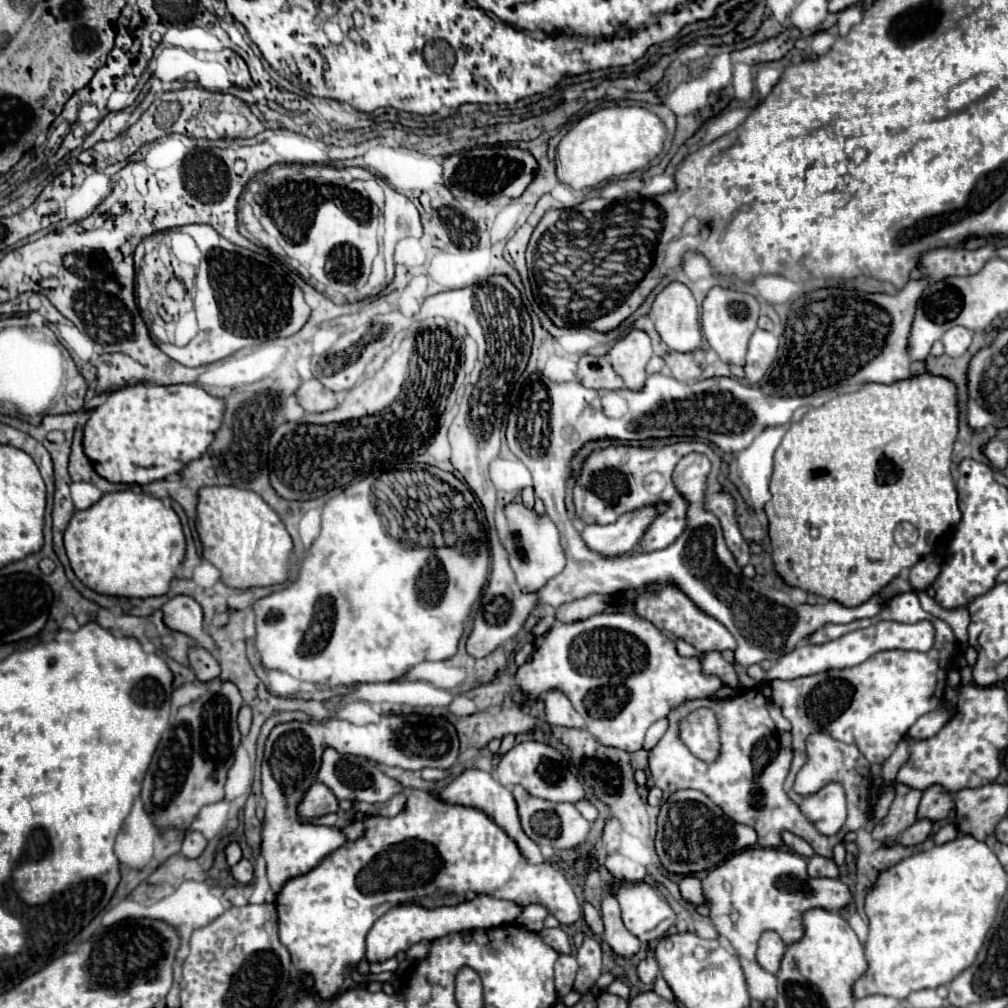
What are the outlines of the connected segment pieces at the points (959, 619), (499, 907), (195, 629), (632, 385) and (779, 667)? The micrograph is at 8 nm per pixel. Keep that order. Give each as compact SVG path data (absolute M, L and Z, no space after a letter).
M915 591L915 593L917 593L917 597L919 597L919 601L921 601L921 607L923 607L927 613L931 613L933 617L943 619L943 621L953 629L953 633L955 633L955 637L957 637L961 649L965 649L965 647L967 647L967 627L969 627L969 613L967 613L967 609L965 609L965 607L959 607L959 609L949 611L949 609L939 607L925 591L921 591L921 593Z
M479 895L473 901L463 901L457 907L435 907L425 909L421 905L399 905L389 909L383 917L375 921L371 931L367 933L367 951L365 959L369 963L387 961L395 957L401 951L407 951L411 945L419 941L435 941L451 933L459 933L463 929L489 929L489 927L501 927L515 921L521 907L517 907L511 901L493 899L489 895Z
M177 595L163 605L163 623L171 631L185 633L207 651L215 651L215 641L203 631L203 611L199 603L187 595Z
M631 331L627 337L617 341L609 351L609 361L615 373L625 381L625 387L639 391L645 385L645 365L651 359L651 339L643 331Z
M873 625L867 629L859 629L859 631L851 631L849 635L843 635L835 641L823 643L823 645L815 645L815 643L801 643L793 653L781 657L771 671L763 671L759 665L751 665L747 669L747 675L751 679L755 679L757 683L761 681L773 681L773 679L797 679L797 677L807 677L807 675L815 675L815 673L823 673L829 669L845 669L845 667L853 667L863 663L865 659L869 659L871 655L879 653L881 647L873 647Z

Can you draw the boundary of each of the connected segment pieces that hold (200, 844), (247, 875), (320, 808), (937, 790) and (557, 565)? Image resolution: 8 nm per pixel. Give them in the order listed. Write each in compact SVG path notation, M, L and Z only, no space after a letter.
M189 831L183 839L183 845L181 845L181 853L189 859L197 859L207 847L207 839L199 833L199 831Z
M241 859L233 869L231 869L233 877L239 881L239 883L251 883L253 879L253 865L247 861L247 859Z
M317 781L305 795L301 807L299 807L299 815L305 819L319 819L327 813L335 813L339 809L339 801L333 795L333 791L329 791L329 787L325 787L321 781Z
M933 785L933 787L923 791L917 817L919 819L929 819L929 821L939 821L939 819L949 817L951 809L953 809L951 793L947 793L939 785Z
M511 503L505 509L505 517L509 521L511 537L503 541L503 547L509 553L509 563L517 575L517 583L523 593L537 593L545 583L559 575L565 567L565 555L559 545L559 531L555 523L545 515L539 517L535 511L527 509L523 503Z

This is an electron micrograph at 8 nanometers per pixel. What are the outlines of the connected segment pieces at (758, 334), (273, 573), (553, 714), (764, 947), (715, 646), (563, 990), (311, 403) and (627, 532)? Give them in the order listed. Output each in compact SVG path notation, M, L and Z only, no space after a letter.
M757 329L749 341L747 351L747 365L745 365L745 377L749 383L759 383L771 363L777 359L777 347L779 339L763 329Z
M233 485L203 487L197 503L197 531L203 541L203 557L221 571L227 587L269 587L289 579L293 539L279 515L257 493Z
M561 691L545 693L543 701L545 701L545 715L551 725L585 729L585 721L581 719L581 715L573 709L571 701Z
M765 931L759 939L757 963L769 973L777 973L783 953L785 953L785 943L781 941L781 937L775 931Z
M665 585L659 593L639 593L637 595L635 591L627 591L625 595L629 599L633 599L633 597L637 599L635 601L635 611L637 611L639 617L651 621L661 631L669 631L671 635L685 639L697 651L725 651L725 649L733 651L735 649L733 635L717 619L699 611L699 607L695 607L695 603L673 585Z
M559 955L555 963L555 987L559 997L565 997L573 989L573 981L577 975L577 959L575 955Z
M309 379L309 381L301 383L301 387L297 391L297 399L299 399L299 405L303 405L305 411L323 413L323 411L337 407L337 403L341 401L341 393L327 389L317 379Z
M657 505L657 507L643 507L633 513L621 515L615 523L611 525L587 525L581 533L585 545L603 555L603 557L617 557L631 553L635 545L639 543L641 535L645 533L647 525L663 513L667 507Z

